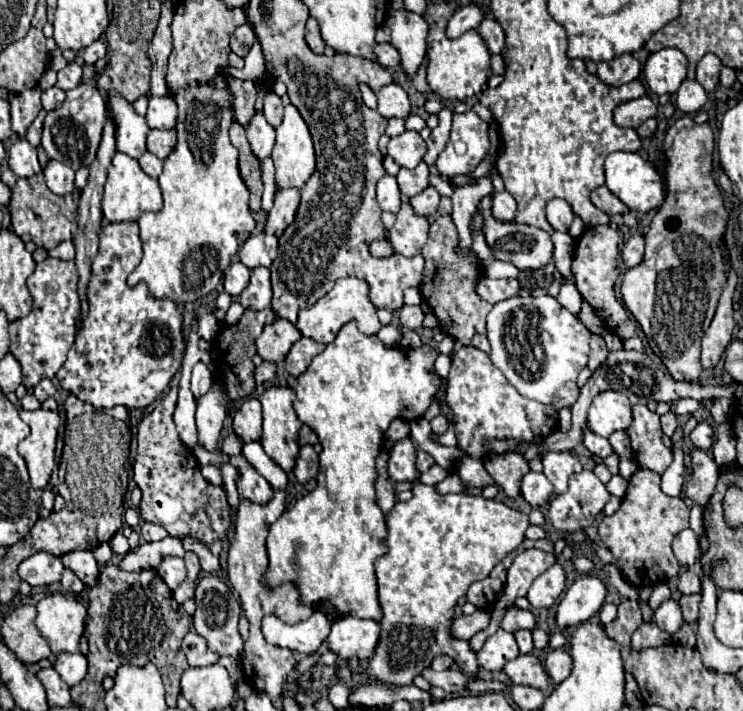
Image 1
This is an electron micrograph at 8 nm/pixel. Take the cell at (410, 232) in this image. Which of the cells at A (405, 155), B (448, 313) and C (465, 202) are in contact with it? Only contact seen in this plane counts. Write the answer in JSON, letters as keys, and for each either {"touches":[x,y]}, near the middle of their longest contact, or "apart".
{"A":"apart","B":{"touches":[427,238]},"C":"apart"}

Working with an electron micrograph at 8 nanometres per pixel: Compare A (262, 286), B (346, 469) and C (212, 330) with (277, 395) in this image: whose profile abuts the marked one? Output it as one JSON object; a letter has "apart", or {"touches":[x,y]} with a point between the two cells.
{"A":"apart","B":{"touches":[294,408]},"C":"apart"}

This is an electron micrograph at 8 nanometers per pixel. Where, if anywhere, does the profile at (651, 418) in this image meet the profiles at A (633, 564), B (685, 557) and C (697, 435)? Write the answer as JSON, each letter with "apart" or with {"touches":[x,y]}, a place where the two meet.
{"A":{"touches":[650,470]},"B":"apart","C":"apart"}

